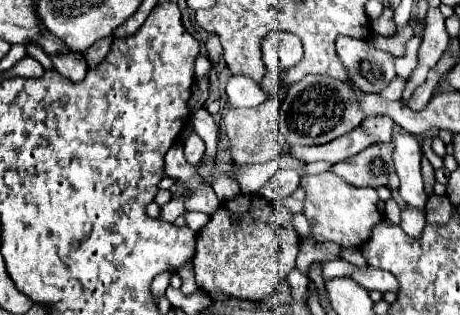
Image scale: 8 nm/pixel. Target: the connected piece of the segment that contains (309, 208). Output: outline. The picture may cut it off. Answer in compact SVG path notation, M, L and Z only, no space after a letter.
M331 171L301 177L301 187L305 189L303 215L307 217L317 243L333 241L343 249L363 245L371 239L373 227L385 219L377 207L379 197L373 187L355 187Z

